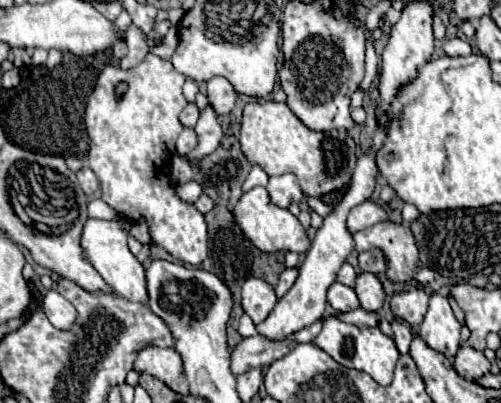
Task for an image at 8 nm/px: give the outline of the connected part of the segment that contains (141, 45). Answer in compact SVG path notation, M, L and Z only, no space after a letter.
M129 26L127 28L127 32L125 32L125 42L127 42L127 46L129 46L129 52L127 52L127 56L121 60L121 68L123 70L129 70L129 68L135 68L145 56L147 56L147 38L145 38L145 34L139 30L139 28L135 28L135 26Z

